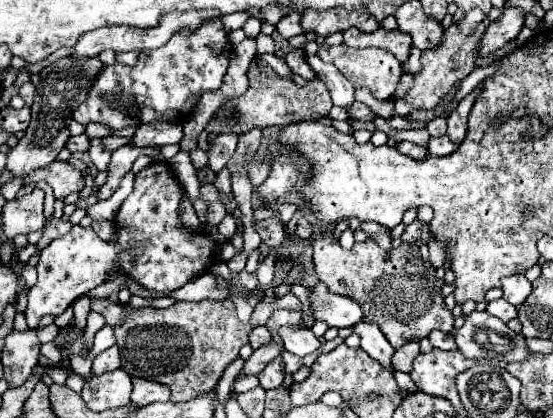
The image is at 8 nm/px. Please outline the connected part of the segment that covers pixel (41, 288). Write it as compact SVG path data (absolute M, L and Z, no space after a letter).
M158 160L152 162L148 168L144 168L136 180L132 194L122 202L120 210L116 212L114 226L116 226L116 240L102 240L92 228L74 226L66 236L52 240L38 258L36 270L38 270L38 282L34 288L28 290L28 308L24 312L28 320L28 328L36 330L42 316L46 314L62 314L78 296L84 296L88 290L100 286L112 270L120 270L132 280L136 280L144 288L152 288L156 292L170 292L172 288L182 288L186 282L196 278L198 274L210 270L214 260L218 258L218 242L206 234L204 230L190 230L180 220L180 204L184 198L184 190L170 166L170 162Z

